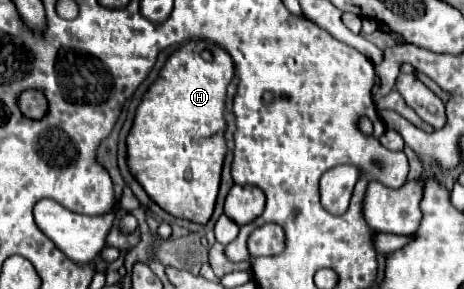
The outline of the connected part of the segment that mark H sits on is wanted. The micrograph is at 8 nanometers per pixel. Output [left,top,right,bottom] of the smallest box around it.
[126,41,234,225]

